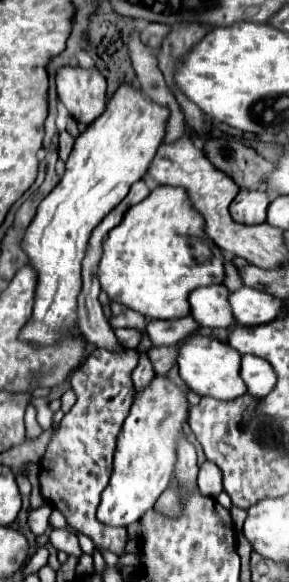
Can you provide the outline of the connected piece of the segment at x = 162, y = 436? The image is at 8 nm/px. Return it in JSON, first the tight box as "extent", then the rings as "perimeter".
{"extent":[97,376,189,528],"perimeter":[[[155,376],[153,382],[135,396],[123,430],[117,438],[117,452],[109,486],[103,490],[97,518],[101,524],[127,528],[137,522],[169,486],[175,466],[175,442],[183,434],[181,426],[187,418],[189,404],[185,392],[165,376]]]}

